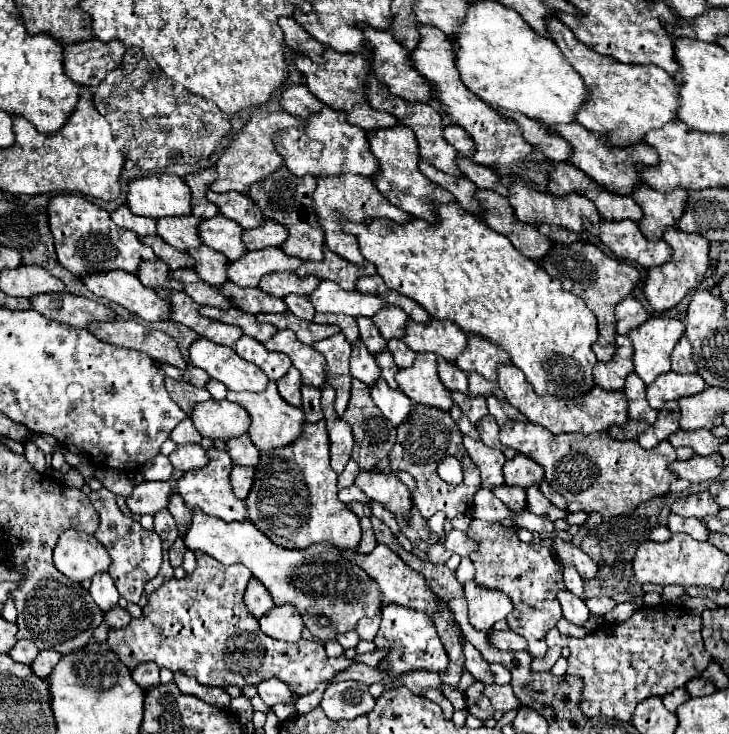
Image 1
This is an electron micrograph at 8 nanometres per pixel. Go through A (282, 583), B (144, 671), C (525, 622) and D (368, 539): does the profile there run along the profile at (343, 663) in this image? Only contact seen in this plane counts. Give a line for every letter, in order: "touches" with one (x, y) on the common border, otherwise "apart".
A: touches (223, 563)
B: touches (146, 662)
C: apart
D: apart

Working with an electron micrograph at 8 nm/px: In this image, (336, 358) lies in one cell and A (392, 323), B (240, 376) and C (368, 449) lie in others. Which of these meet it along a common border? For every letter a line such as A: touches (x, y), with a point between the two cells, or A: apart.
A: apart
B: apart
C: touches (349, 397)

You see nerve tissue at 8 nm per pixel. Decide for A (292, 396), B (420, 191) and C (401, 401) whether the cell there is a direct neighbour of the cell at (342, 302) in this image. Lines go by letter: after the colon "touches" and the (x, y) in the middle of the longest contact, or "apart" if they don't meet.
A: apart
B: apart
C: apart

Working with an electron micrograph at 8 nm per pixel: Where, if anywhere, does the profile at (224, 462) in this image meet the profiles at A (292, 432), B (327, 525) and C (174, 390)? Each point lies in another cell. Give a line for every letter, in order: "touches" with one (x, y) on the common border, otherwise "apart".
A: apart
B: touches (247, 510)
C: apart

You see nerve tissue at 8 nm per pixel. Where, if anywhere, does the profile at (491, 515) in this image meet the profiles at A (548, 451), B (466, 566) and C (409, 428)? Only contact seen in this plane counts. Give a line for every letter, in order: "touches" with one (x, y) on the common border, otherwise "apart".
A: apart
B: apart
C: touches (473, 499)

